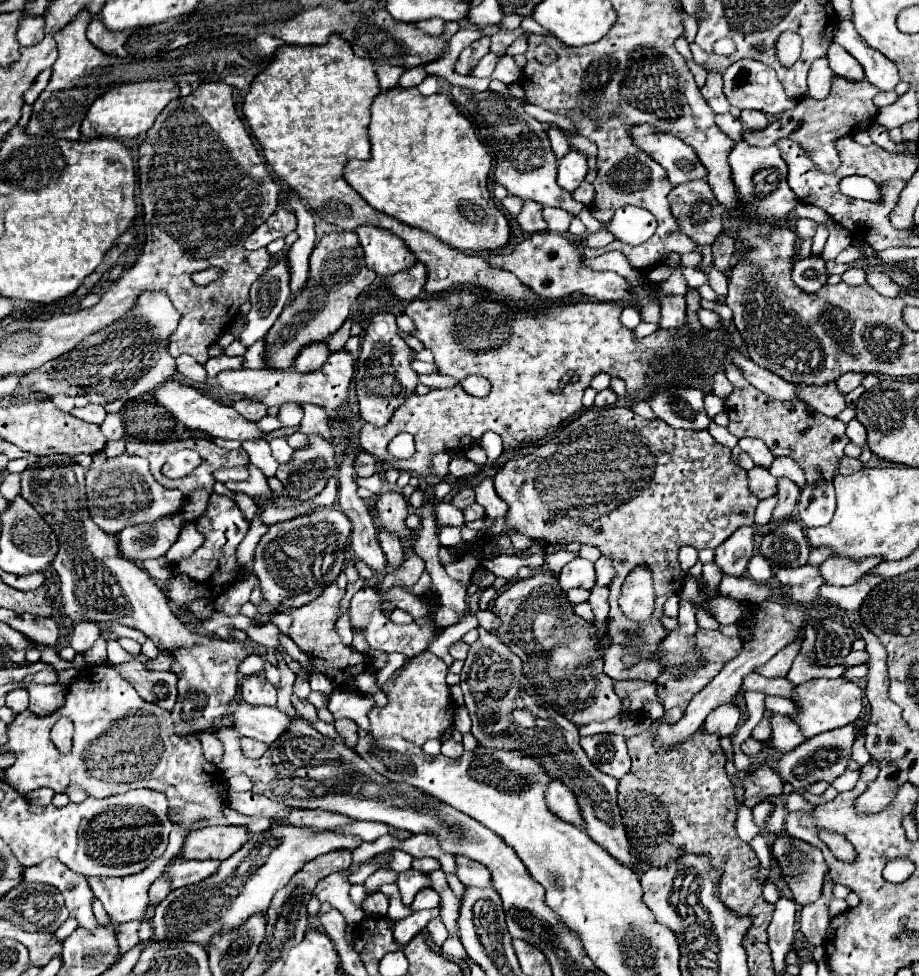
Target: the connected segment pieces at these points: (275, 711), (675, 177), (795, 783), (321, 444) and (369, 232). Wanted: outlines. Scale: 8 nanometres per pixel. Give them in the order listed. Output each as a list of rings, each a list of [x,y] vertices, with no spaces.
[[[239,702],[235,716],[235,730],[241,736],[249,736],[271,746],[281,734],[289,730],[291,718],[279,708],[253,708],[247,702]]]
[[[649,124],[633,126],[629,134],[637,148],[647,152],[655,162],[659,162],[667,170],[667,178],[673,186],[705,178],[705,166],[697,158],[695,150],[689,148],[677,136],[661,132],[659,128],[653,128]]]
[[[851,724],[813,736],[803,744],[799,744],[795,750],[783,754],[777,762],[777,772],[785,782],[789,782],[797,790],[803,790],[821,780],[831,784],[837,776],[841,776],[847,770],[847,764],[851,760],[851,744],[855,742],[855,738],[857,738],[857,728]]]
[[[311,436],[311,446],[295,450],[287,464],[279,464],[275,476],[285,486],[291,500],[309,500],[325,488],[331,476],[337,476],[335,448],[321,436]]]
[[[361,224],[355,228],[359,244],[365,252],[365,262],[369,270],[375,270],[379,276],[387,278],[415,264],[411,250],[389,230],[381,230],[373,224]]]

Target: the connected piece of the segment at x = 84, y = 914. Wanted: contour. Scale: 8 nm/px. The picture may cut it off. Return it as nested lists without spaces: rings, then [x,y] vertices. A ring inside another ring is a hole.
[[[49,858],[33,868],[27,868],[23,878],[25,882],[41,882],[55,886],[63,894],[69,914],[79,920],[79,926],[85,930],[97,928],[97,920],[91,912],[93,892],[85,876],[65,868],[65,864],[61,864],[57,858]]]

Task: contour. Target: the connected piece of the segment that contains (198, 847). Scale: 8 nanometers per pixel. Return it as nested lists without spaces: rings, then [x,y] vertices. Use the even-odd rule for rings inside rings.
[[[207,826],[191,830],[177,856],[183,860],[227,860],[247,838],[249,832],[243,826]]]

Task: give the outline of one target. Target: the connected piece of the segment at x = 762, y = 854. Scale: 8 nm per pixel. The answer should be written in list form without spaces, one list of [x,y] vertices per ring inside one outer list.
[[[760,834],[753,838],[753,840],[750,842],[750,846],[760,862],[760,869],[759,874],[757,874],[757,880],[759,880],[761,884],[765,884],[765,880],[769,878],[769,871],[772,867],[771,847],[765,838]]]

